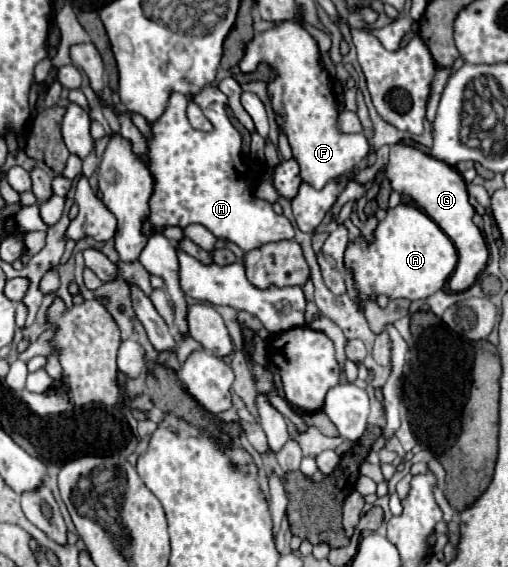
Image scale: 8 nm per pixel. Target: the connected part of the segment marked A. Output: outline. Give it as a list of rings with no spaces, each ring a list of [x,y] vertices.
[[[405,204],[387,210],[385,220],[377,224],[371,244],[365,244],[363,238],[359,238],[345,250],[345,266],[353,270],[355,286],[363,302],[367,302],[371,294],[387,294],[389,298],[407,298],[407,300],[427,298],[429,294],[435,294],[437,290],[445,288],[447,278],[455,270],[455,264],[457,264],[457,250],[453,242],[445,236],[445,232],[417,206],[405,206]]]

